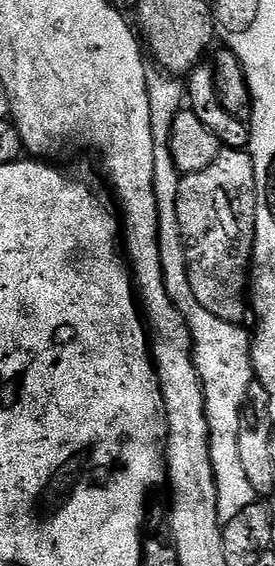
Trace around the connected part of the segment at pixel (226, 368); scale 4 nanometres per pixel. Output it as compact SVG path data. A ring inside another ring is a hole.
M159 69L147 72L147 92L149 93L149 117L153 129L153 193L157 193L157 221L159 222L159 252L163 266L163 284L172 303L185 317L191 331L191 349L195 356L195 368L201 377L205 413L209 425L209 453L215 478L217 493L217 517L220 524L233 521L245 505L256 502L253 486L245 477L244 466L240 460L238 433L241 430L243 407L247 395L252 391L251 382L255 379L255 366L251 363L251 344L253 335L246 326L230 324L213 317L203 309L193 297L189 285L189 273L185 261L185 245L181 237L181 225L177 225L177 189L181 173L175 168L171 152L173 121L185 107L185 87L176 76L168 75Z

